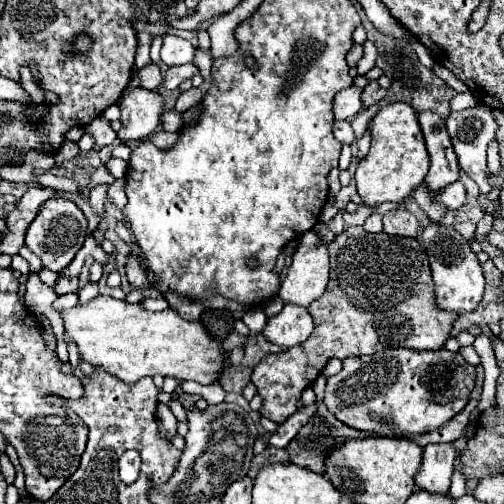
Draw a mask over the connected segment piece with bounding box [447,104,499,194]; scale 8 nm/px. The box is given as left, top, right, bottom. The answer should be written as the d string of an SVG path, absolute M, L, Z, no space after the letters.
M477 104L477 106L467 108L467 110L451 112L449 120L447 120L447 130L449 130L449 136L453 140L453 148L455 148L455 154L459 158L459 166L469 174L469 178L473 178L477 182L477 186L483 194L491 192L491 186L487 182L487 148L495 140L497 128L499 126L497 126L497 120L493 116L493 108L489 108L485 104Z

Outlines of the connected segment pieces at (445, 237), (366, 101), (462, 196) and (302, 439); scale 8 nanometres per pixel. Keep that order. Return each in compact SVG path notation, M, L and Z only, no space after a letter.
M431 224L423 230L423 242L431 264L431 274L435 282L435 304L441 310L449 310L455 314L469 314L475 312L485 288L485 278L477 256L471 252L469 242L455 232L453 228Z
M375 80L375 82L369 82L369 84L367 84L367 88L365 88L365 90L363 90L363 94L361 94L361 98L363 98L363 106L377 104L385 94L387 94L387 90L385 90L385 88L381 88L381 86L377 84L377 80Z
M459 180L449 184L449 186L445 186L445 190L443 188L437 190L437 192L427 190L427 194L429 194L429 198L433 202L443 204L447 210L459 210L467 202L467 190L465 190L465 186Z
M321 374L315 382L313 382L313 390L317 394L317 412L309 418L309 422L299 430L299 434L289 442L287 446L287 452L289 452L289 460L301 468L307 468L315 474L325 474L325 460L329 456L331 450L339 448L341 444L345 444L347 440L353 440L353 438L371 438L373 434L369 432L363 432L363 430L355 430L351 426L345 426L343 422L339 422L329 410L327 406L323 404L323 390L325 390L325 376Z

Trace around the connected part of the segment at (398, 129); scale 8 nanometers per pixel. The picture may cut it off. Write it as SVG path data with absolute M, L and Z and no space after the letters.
M405 102L387 104L375 114L373 120L369 120L367 130L371 132L371 148L355 170L357 192L367 206L377 206L383 202L403 202L417 186L423 184L429 168L429 154L425 148L421 126L417 122L417 112Z

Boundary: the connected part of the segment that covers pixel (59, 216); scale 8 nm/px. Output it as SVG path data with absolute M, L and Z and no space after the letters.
M55 196L53 200L49 200L41 206L37 218L27 228L25 244L29 246L29 250L33 254L37 254L41 258L43 268L49 268L53 272L61 272L71 264L75 254L83 246L85 236L87 236L87 218L83 216L83 212L75 206L75 202L61 198L61 196Z

